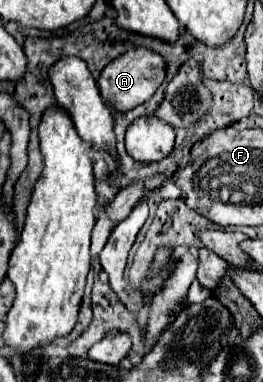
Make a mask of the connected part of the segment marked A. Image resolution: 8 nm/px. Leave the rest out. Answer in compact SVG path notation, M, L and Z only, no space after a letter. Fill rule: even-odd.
M138 47L138 49L126 51L124 55L110 61L102 69L102 75L98 79L98 89L100 89L102 99L108 103L108 107L112 107L118 113L126 113L126 111L134 109L136 105L148 101L154 95L154 91L162 85L164 75L166 75L164 59L156 53L152 53L150 49Z

